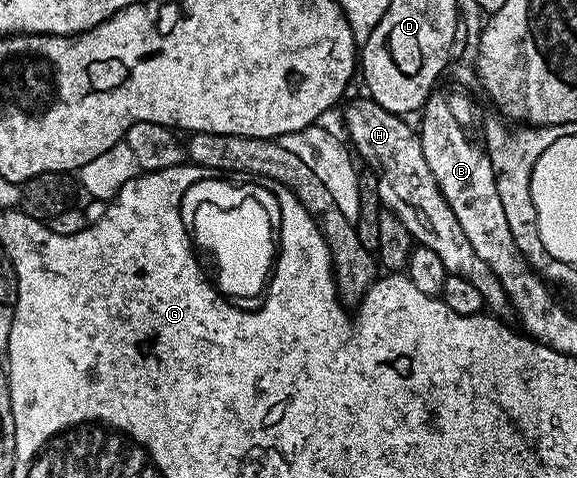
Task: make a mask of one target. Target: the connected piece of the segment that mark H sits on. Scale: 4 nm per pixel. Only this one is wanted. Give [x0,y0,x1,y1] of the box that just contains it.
[343,97,510,312]

